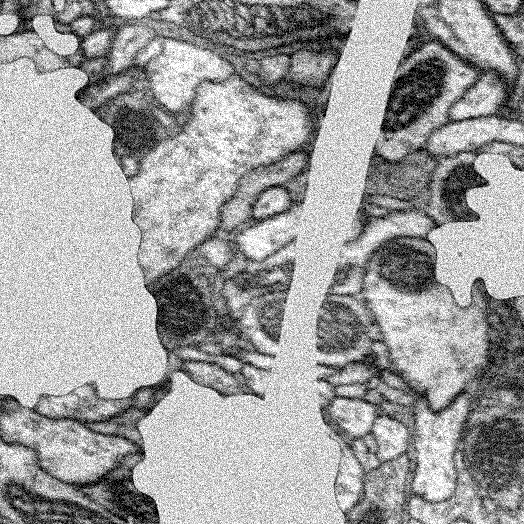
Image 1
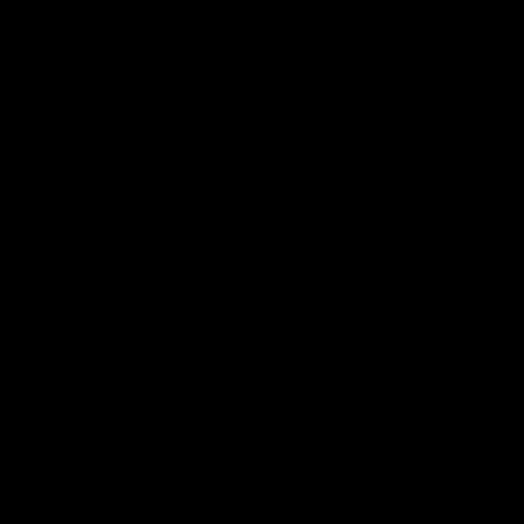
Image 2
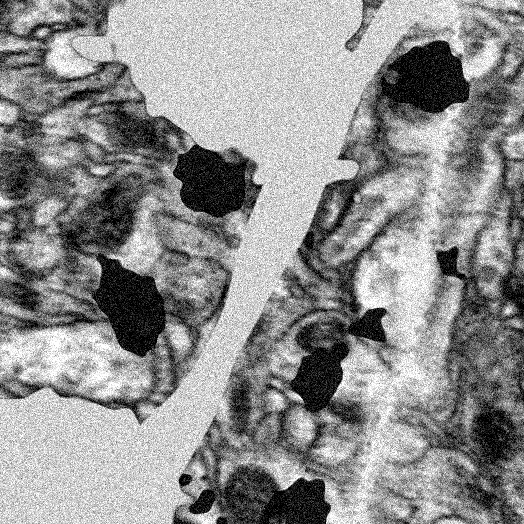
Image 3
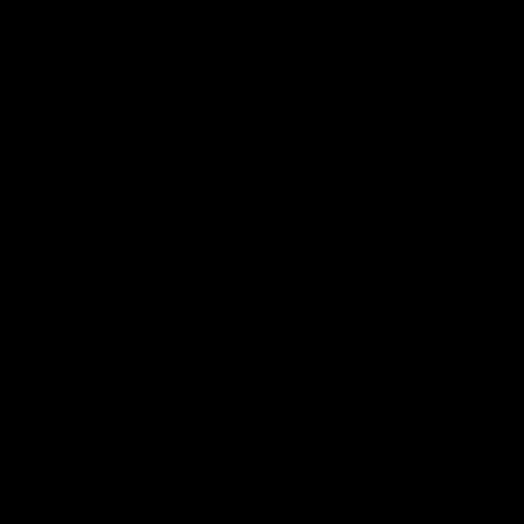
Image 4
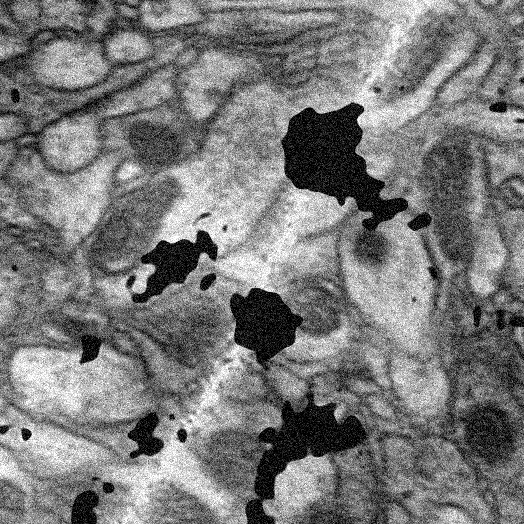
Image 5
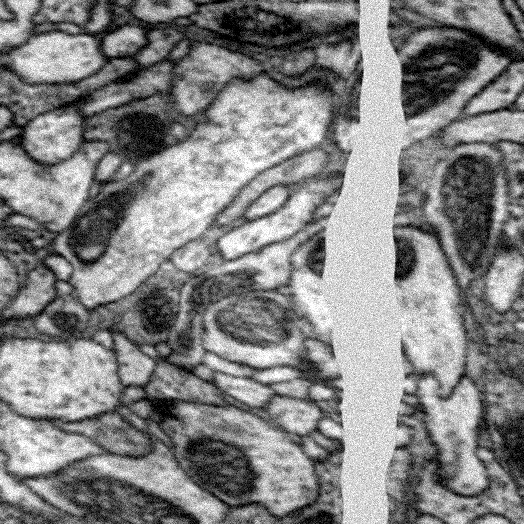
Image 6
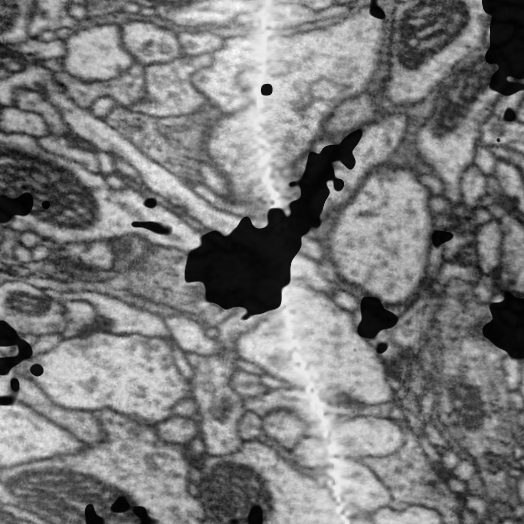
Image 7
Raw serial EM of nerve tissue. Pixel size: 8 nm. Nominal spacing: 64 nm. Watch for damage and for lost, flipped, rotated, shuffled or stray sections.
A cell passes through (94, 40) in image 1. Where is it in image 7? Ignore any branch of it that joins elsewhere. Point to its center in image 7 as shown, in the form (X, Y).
(149, 45)

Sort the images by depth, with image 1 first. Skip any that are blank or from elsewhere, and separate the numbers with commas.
1, 6, 5, 3, 7

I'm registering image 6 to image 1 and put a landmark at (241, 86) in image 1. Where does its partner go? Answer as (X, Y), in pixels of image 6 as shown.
(267, 91)

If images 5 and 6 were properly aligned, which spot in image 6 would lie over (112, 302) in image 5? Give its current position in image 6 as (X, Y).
(89, 293)

